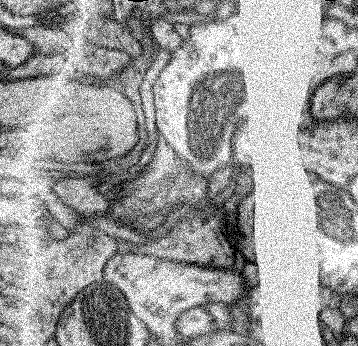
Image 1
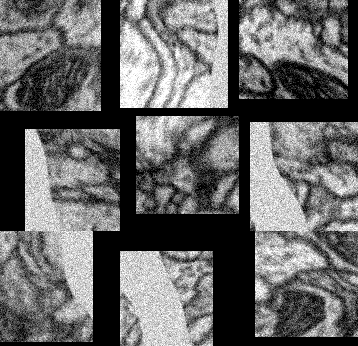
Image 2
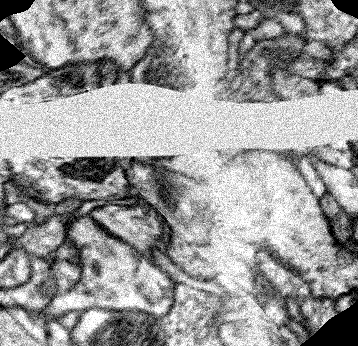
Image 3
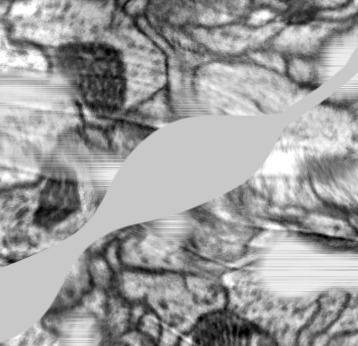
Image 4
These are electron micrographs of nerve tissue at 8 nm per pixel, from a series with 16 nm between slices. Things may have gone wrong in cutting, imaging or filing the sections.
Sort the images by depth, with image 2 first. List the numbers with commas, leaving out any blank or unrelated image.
2, 1, 4, 3

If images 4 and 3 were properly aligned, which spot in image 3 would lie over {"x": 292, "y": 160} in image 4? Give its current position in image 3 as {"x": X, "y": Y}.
{"x": 262, "y": 232}

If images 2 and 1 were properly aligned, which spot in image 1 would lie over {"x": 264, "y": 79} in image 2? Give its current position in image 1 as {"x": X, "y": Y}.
{"x": 320, "y": 103}

